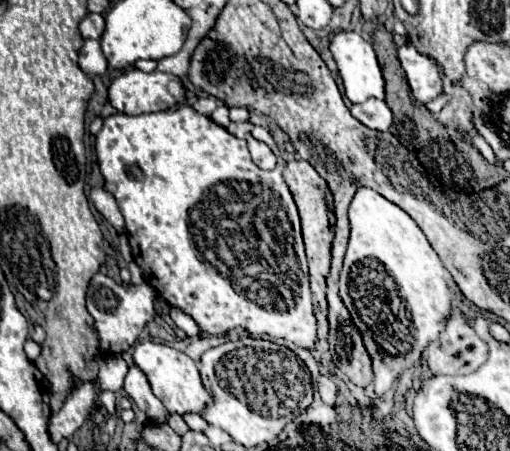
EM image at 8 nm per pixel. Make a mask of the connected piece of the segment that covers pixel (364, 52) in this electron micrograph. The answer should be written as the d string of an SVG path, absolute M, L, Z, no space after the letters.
M339 32L339 34L333 36L329 50L331 50L331 54L337 62L339 74L343 78L345 94L353 104L365 102L371 96L375 96L379 100L385 98L385 82L383 82L383 76L381 76L381 68L377 64L377 56L373 52L373 46L367 40L363 40L357 32Z

